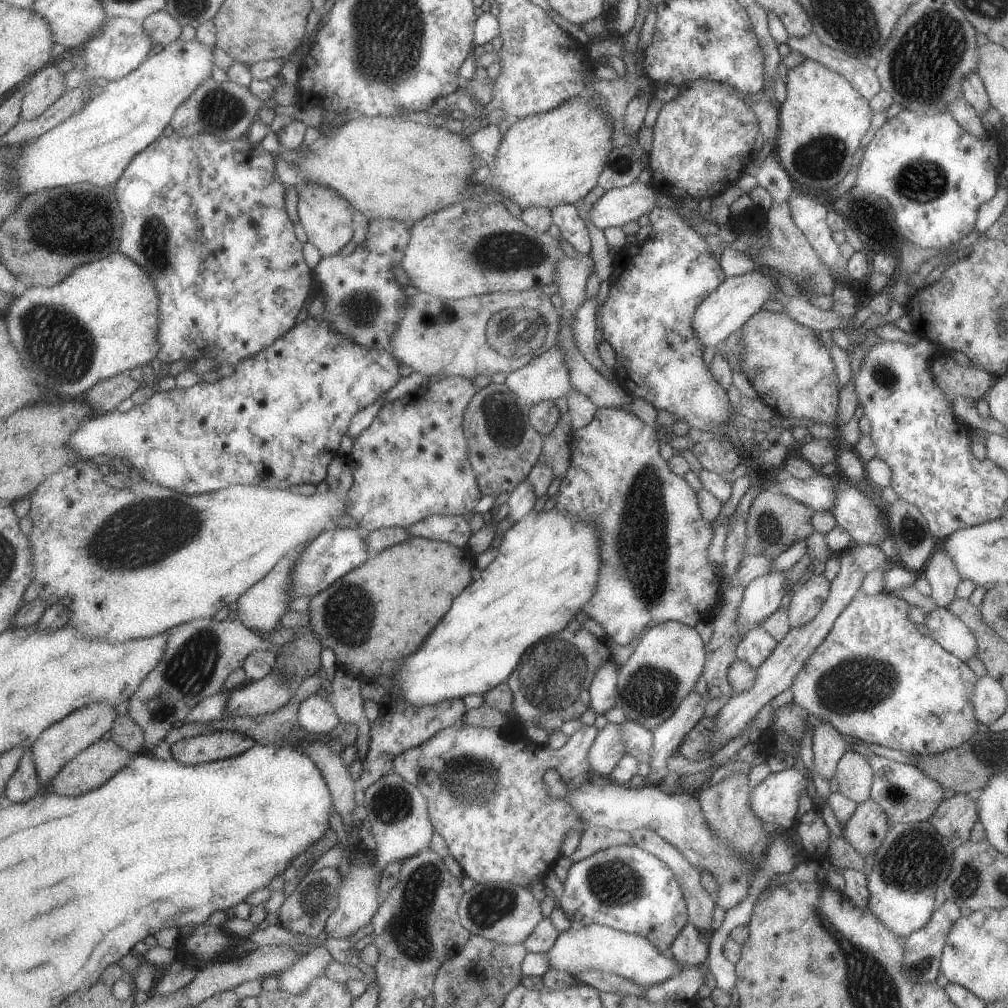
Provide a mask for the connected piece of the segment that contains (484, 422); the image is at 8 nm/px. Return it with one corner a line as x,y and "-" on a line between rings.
484,382
466,410
470,460
486,496
513,493
532,474
544,454
545,438
531,421
532,402
520,398
507,384

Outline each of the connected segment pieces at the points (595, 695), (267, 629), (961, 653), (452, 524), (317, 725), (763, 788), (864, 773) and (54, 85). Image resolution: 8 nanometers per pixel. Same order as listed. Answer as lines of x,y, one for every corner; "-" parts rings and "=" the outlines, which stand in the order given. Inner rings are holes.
614,660
606,662
598,672
594,674
594,680
589,688
591,696
591,707
596,714
605,715
610,708
616,707
617,678
620,667
615,664
=
311,542
300,546
298,551
291,553
289,556
286,556
280,564
272,570
272,573
268,574
268,577
264,580
258,582
256,586
252,586
244,597
240,598
238,602
238,613
239,619
252,630
258,630
265,637
272,636
274,632
280,632
282,627
284,627
284,619
287,614
290,614
290,602
294,600
292,596
292,590
294,590
294,571
296,566
298,566
298,560
300,556
310,548
=
936,607
926,615
930,637
939,642
950,654
967,662
978,656
978,642
972,631
947,607
=
434,515
410,526
409,530
412,537
449,542
463,549
469,549
468,542
475,533
470,521
468,522
462,515
=
322,694
308,697
299,711
302,726
318,735
331,734
343,722
336,706
=
795,767
771,773
750,791
750,808
764,823
780,830
794,831
800,794
807,792
808,774
=
852,750
846,752
838,762
835,774
839,792
856,803
871,798
874,770
865,756
=
50,64
26,86
28,94
23,102
23,120
33,121
46,114
68,90
66,75
58,66

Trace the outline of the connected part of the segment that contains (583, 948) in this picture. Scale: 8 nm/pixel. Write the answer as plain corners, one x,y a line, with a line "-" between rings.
578,925
568,932
561,933
556,946
548,952
548,958
553,969
569,972
573,976
586,970
606,971
638,982
643,987
674,978
682,970
682,966
674,958
662,954
646,938
606,925

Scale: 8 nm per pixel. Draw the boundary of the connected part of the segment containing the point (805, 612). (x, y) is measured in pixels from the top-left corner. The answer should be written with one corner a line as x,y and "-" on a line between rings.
822,574
808,575
793,589
789,605
791,628
810,624
820,612
831,589
831,582

